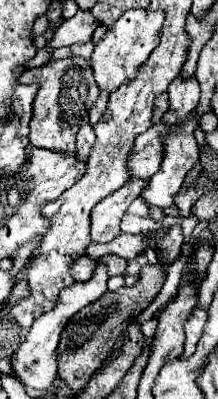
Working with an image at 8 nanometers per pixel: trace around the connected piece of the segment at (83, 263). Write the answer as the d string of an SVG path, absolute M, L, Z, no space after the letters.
M81 255L81 257L75 259L75 263L71 265L71 277L73 277L75 281L87 281L87 279L93 275L95 267L97 267L97 261L89 259L87 255Z

